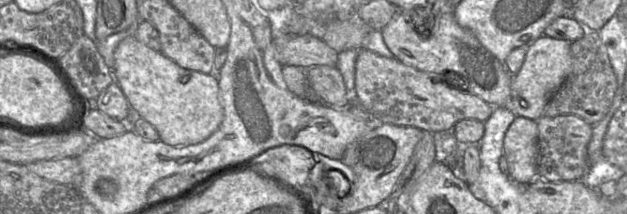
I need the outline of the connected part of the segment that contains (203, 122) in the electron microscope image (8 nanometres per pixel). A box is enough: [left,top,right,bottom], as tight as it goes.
[112,36,224,146]

